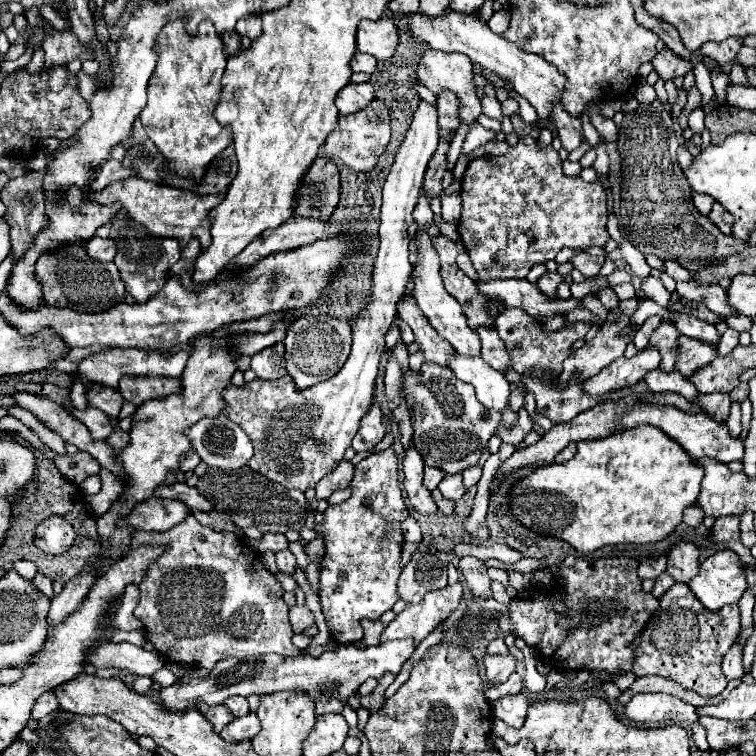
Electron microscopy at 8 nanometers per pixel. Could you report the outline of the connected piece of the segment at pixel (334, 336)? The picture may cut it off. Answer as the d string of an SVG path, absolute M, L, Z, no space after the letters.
M328 314L320 316L302 316L298 318L286 334L284 348L286 348L286 372L296 382L298 388L312 386L320 380L332 378L348 360L352 344L350 324L338 318L330 318Z

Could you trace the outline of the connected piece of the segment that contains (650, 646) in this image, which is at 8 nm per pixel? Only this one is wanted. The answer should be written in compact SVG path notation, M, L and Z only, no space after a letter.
M674 584L662 598L660 608L648 622L636 644L636 660L632 672L638 676L658 674L698 692L704 698L718 696L728 686L720 662L740 632L740 610L736 604L718 612L704 610L686 584Z

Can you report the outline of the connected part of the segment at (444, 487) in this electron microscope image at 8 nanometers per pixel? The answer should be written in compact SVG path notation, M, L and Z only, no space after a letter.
M454 474L454 476L444 476L444 480L440 482L440 492L444 494L444 498L448 500L460 500L466 494L466 486L462 484L462 474Z

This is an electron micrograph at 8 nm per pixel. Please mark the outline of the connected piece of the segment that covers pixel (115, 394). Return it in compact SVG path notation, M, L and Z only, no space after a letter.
M94 384L92 390L90 390L90 402L92 402L92 406L104 410L108 416L118 418L120 410L122 410L122 404L124 404L124 398L118 390Z

